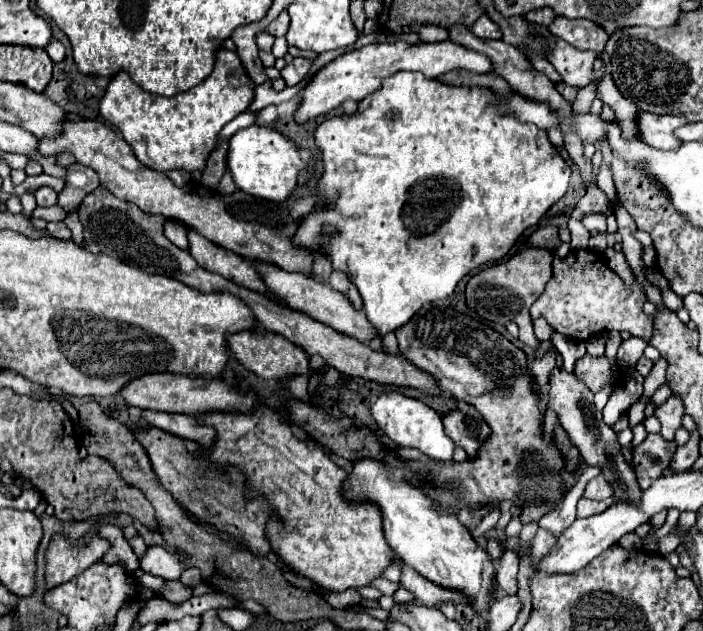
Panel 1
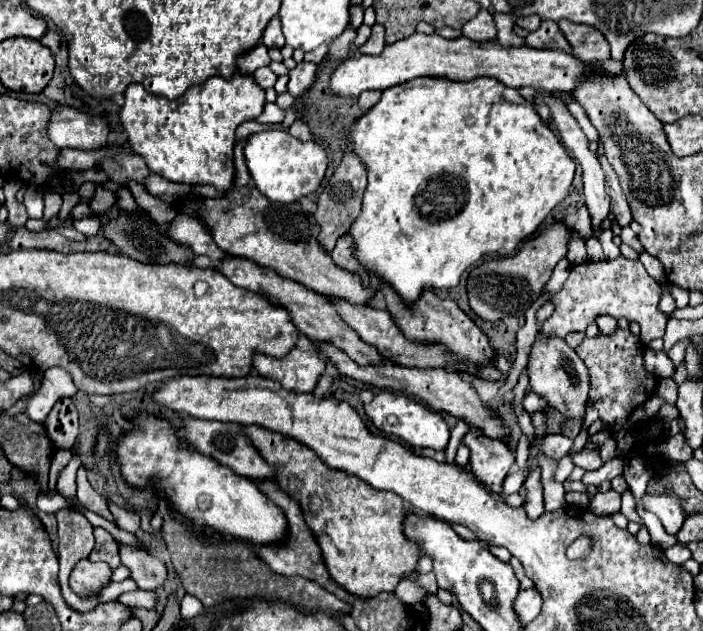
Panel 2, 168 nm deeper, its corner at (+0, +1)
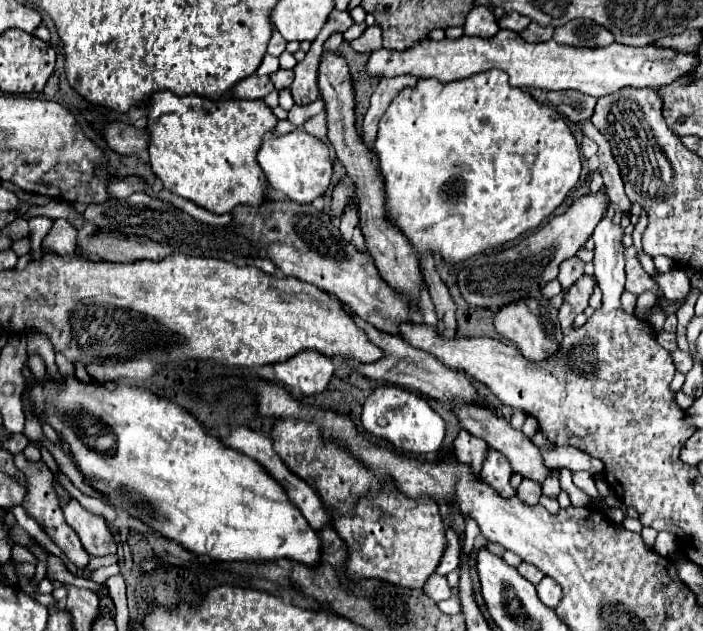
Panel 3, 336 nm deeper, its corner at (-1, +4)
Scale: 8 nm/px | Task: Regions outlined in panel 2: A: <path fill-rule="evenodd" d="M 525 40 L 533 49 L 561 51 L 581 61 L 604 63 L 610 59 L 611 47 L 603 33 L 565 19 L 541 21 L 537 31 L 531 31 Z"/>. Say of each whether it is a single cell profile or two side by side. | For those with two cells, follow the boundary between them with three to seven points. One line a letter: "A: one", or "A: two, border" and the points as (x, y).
A: two, border (557, 22), (556, 26), (572, 48), (573, 54)

